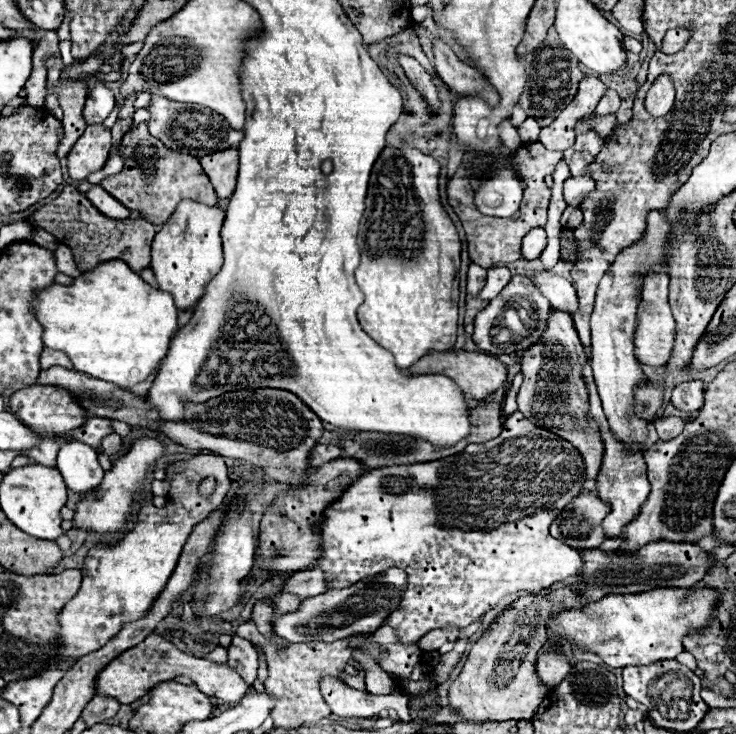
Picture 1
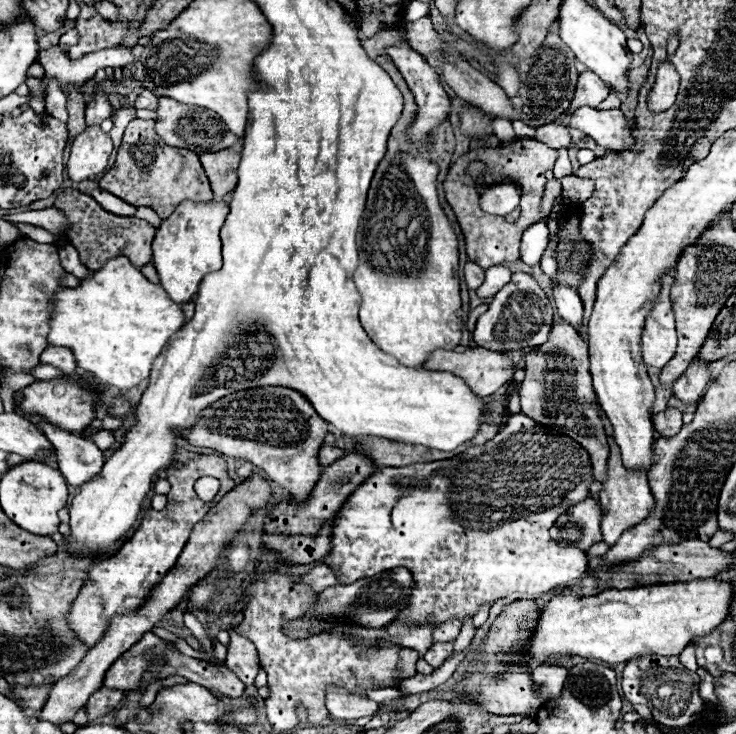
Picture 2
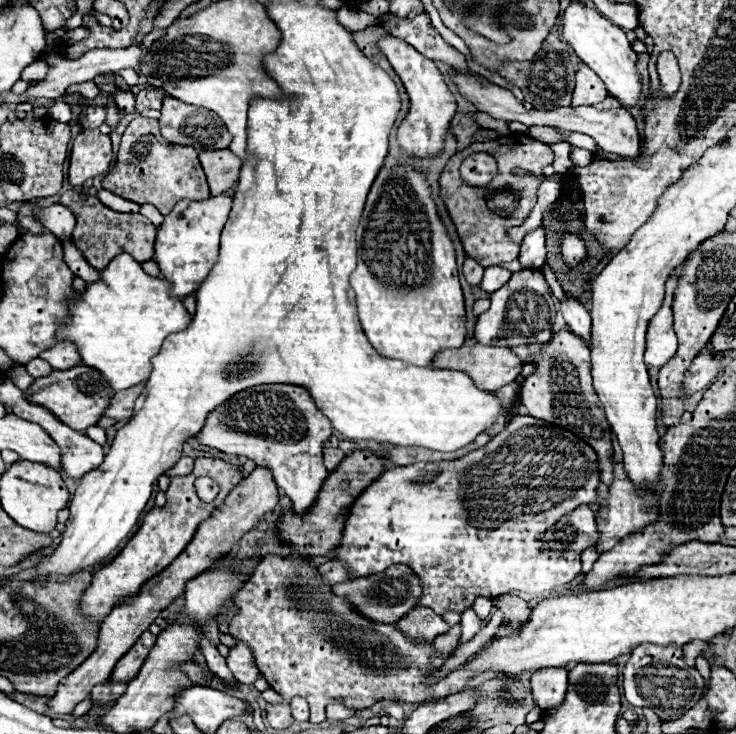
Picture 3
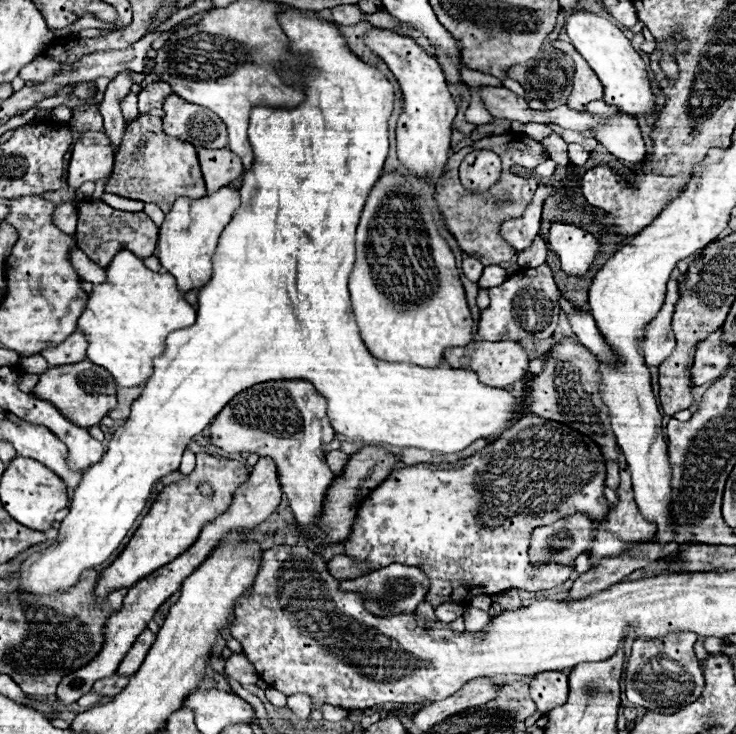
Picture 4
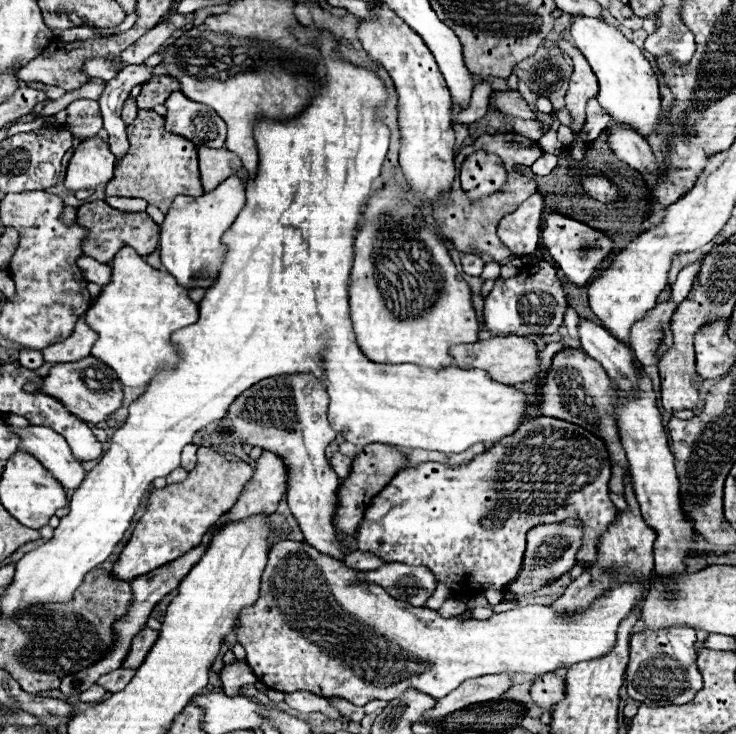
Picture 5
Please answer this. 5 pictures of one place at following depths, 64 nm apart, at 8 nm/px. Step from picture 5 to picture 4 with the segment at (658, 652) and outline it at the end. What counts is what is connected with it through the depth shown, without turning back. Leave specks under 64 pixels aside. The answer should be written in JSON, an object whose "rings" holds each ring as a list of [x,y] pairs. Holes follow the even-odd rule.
{"rings":[[[674,634],[662,640],[634,640],[626,666],[626,698],[648,710],[676,712],[696,700],[704,688],[704,674],[694,656],[696,634]]]}

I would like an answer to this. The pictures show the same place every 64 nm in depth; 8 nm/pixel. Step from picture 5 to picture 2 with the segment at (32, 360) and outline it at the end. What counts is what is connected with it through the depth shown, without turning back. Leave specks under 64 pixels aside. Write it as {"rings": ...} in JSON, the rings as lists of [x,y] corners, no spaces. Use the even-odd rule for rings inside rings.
{"rings":[[[38,364],[34,370],[32,370],[32,376],[36,380],[56,380],[56,378],[64,378],[68,376],[66,372],[60,372],[58,368],[52,368],[50,364]]]}

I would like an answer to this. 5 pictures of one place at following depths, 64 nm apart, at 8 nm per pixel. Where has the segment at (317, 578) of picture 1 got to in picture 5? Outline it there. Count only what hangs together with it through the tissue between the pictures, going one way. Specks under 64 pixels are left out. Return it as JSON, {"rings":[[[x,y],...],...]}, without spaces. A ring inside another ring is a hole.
{"rings":[[[350,552],[348,556],[344,556],[342,560],[344,566],[356,570],[356,572],[368,572],[368,570],[376,570],[380,568],[384,562],[380,558],[376,558],[374,554],[364,554],[364,552]]]}

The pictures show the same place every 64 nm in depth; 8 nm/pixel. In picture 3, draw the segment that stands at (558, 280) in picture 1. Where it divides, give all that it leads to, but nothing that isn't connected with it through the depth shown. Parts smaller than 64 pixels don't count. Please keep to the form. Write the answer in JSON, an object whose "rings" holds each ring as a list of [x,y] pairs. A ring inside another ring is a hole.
{"rings":[[[564,294],[564,300],[560,302],[560,312],[566,324],[570,326],[570,330],[588,342],[590,340],[590,314],[584,308],[584,304],[578,298]]]}

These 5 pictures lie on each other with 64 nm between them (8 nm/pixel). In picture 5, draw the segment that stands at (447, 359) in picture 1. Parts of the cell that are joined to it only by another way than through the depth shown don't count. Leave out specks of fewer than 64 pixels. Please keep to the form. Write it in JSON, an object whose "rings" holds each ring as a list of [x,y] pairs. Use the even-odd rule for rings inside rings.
{"rings":[[[504,336],[504,338],[490,338],[464,346],[452,346],[450,356],[454,366],[486,370],[488,376],[492,376],[492,380],[500,384],[516,384],[516,382],[528,382],[532,378],[538,378],[538,348],[534,342],[528,342],[522,336]]]}

